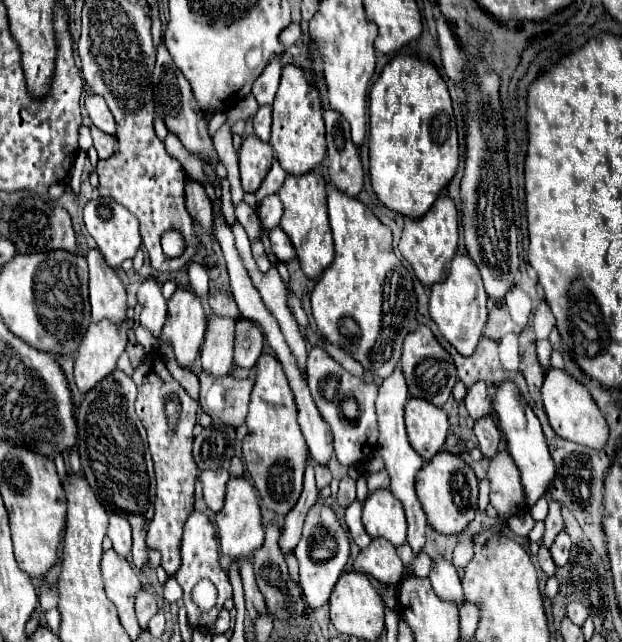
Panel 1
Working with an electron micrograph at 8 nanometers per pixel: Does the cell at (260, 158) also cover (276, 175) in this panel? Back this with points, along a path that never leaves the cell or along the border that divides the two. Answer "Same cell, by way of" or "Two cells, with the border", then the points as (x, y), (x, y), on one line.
Two cells, with the border (255, 194), (258, 187), (264, 182), (272, 163), (276, 159)

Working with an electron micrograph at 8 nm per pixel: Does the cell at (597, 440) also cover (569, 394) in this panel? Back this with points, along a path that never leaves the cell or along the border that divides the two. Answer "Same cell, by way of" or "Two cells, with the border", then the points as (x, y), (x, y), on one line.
Same cell, by way of (584, 418)

